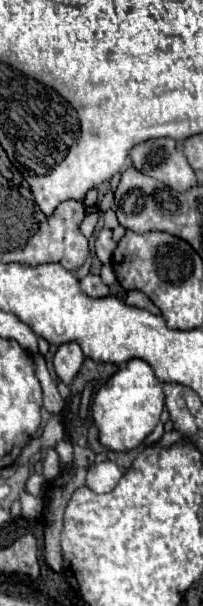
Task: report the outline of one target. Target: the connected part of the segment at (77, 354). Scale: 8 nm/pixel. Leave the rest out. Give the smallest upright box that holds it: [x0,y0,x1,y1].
[53,342,85,384]

